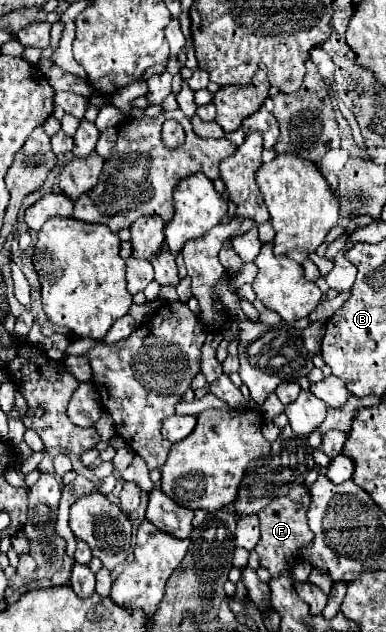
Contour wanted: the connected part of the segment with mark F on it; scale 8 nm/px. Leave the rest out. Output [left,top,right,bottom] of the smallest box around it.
[255,484,313,578]

